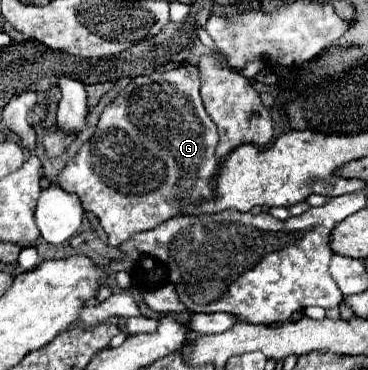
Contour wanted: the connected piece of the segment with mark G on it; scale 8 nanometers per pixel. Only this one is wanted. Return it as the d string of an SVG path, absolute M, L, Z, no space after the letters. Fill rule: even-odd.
M181 65L173 71L151 73L133 77L121 95L117 95L101 113L95 135L81 145L77 155L67 161L59 173L59 187L79 195L83 209L91 211L105 233L109 235L109 245L119 247L129 241L135 233L153 229L163 221L183 217L189 203L197 205L199 199L213 199L211 181L217 173L217 127L207 115L199 97L199 73L195 65ZM145 143L155 145L149 149ZM155 151L167 153L167 161L155 155Z

